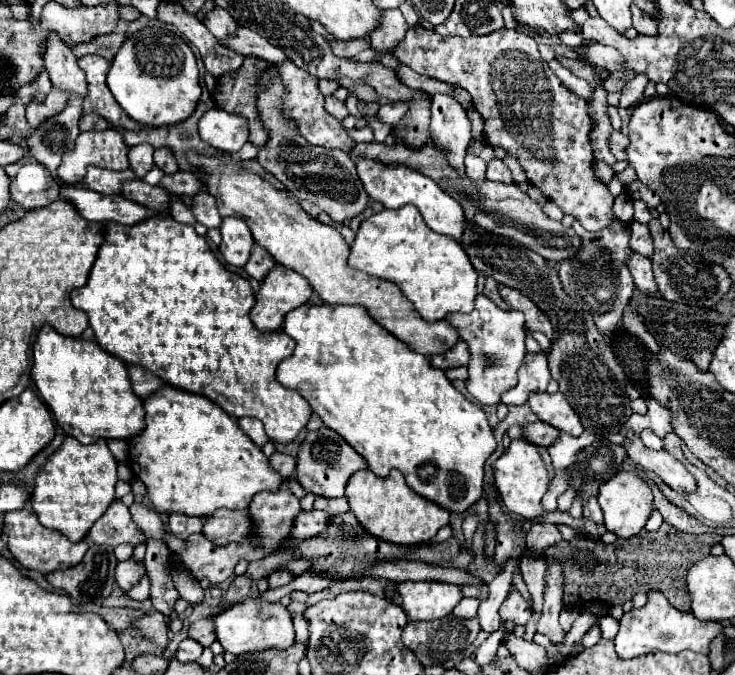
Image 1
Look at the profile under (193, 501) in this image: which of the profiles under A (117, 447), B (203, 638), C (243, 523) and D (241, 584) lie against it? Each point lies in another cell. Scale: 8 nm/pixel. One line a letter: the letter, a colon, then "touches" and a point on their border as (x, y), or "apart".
A: touches (127, 451)
B: apart
C: touches (224, 508)
D: apart

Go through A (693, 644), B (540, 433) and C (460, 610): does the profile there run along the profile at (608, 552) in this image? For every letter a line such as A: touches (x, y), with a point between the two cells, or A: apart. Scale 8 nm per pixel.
A: touches (668, 600)
B: apart
C: apart

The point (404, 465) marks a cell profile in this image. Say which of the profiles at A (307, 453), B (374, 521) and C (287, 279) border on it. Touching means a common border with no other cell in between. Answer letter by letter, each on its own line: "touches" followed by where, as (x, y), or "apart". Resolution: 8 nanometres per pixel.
A: touches (348, 444)
B: touches (409, 487)
C: touches (290, 311)

